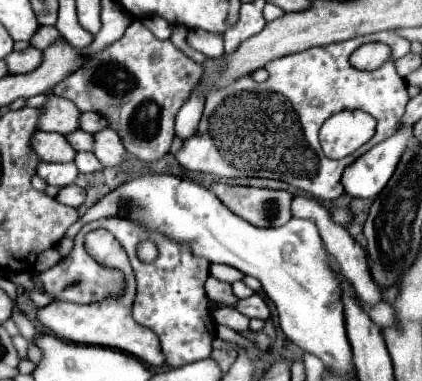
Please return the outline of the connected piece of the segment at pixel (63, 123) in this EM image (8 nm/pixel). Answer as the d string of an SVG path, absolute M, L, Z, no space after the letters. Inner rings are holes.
M51 95L45 105L45 113L39 119L39 129L69 135L79 129L79 119L81 111L75 107L75 103Z

